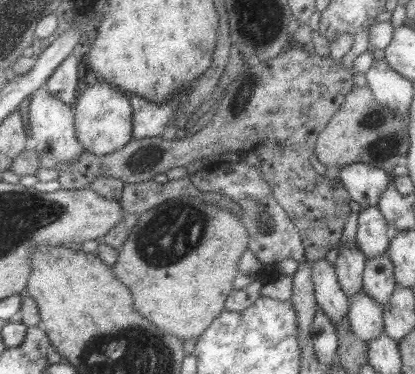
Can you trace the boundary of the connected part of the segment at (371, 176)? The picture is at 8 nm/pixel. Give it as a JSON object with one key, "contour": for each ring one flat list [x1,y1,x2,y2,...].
{"contour":[[364,162,352,163,339,170,341,182,349,192,351,200,358,202,362,209,378,206,380,197,393,182,391,174]]}

